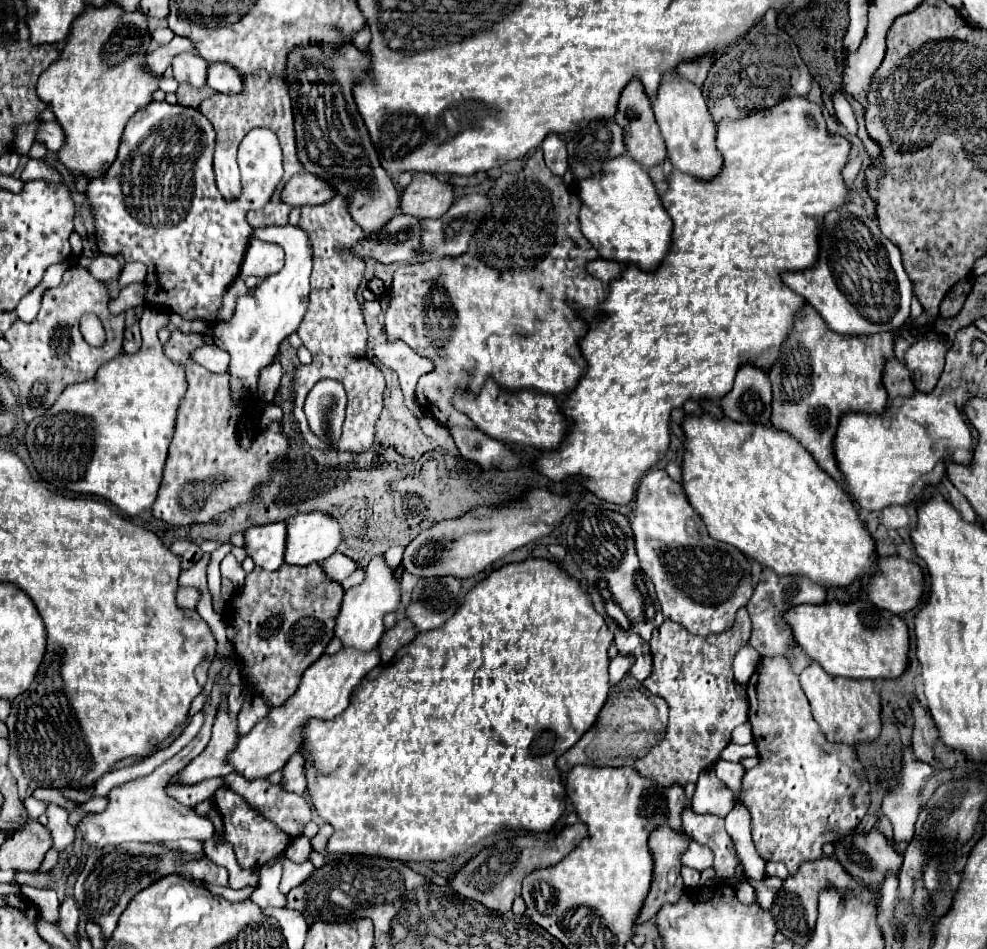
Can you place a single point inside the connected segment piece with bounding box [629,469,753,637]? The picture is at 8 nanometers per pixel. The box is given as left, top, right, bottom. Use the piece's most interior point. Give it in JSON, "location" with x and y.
{"location":[700,582]}

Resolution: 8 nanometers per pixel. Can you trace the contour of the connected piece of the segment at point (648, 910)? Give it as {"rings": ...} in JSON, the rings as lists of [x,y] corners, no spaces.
{"rings":[[[667,825],[657,827],[657,829],[651,833],[651,837],[649,837],[649,851],[651,851],[651,855],[653,855],[653,881],[651,881],[651,889],[649,889],[649,893],[647,893],[643,905],[641,905],[641,911],[639,911],[639,915],[637,915],[635,927],[641,925],[641,923],[645,923],[645,921],[649,921],[651,917],[655,917],[655,913],[661,909],[661,905],[663,905],[665,901],[677,903],[683,893],[685,893],[685,895],[689,893],[687,887],[685,887],[685,883],[683,883],[683,879],[681,879],[681,875],[679,875],[679,869],[681,869],[679,857],[681,857],[681,853],[683,853],[687,847],[689,847],[689,837],[687,837],[687,835],[673,835],[673,831],[669,831]]]}

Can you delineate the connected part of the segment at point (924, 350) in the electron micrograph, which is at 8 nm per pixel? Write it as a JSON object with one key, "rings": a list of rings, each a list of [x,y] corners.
{"rings":[[[919,338],[905,353],[905,363],[911,371],[911,381],[917,391],[931,391],[945,365],[947,347],[943,341]]]}

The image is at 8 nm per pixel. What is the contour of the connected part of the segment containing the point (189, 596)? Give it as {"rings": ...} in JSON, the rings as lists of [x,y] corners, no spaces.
{"rings":[[[181,587],[179,591],[177,591],[177,607],[179,609],[195,609],[195,605],[197,605],[197,601],[199,601],[199,591],[197,589],[193,589],[193,587]]]}

